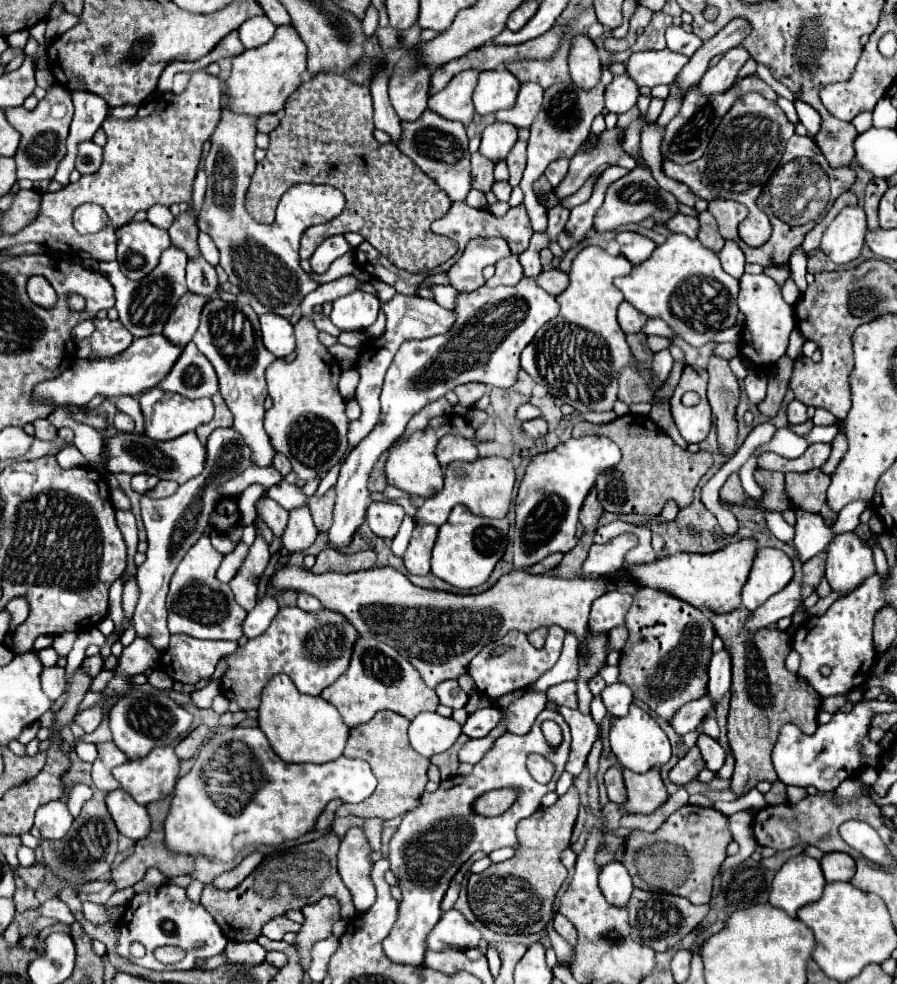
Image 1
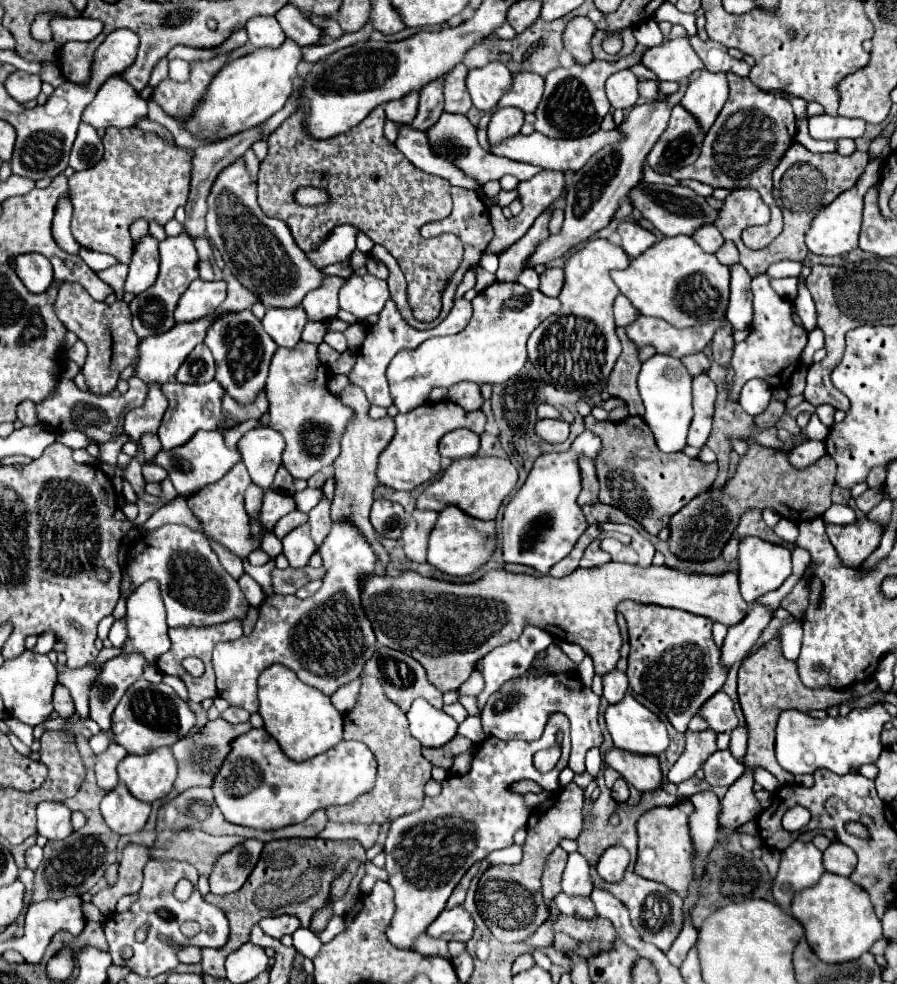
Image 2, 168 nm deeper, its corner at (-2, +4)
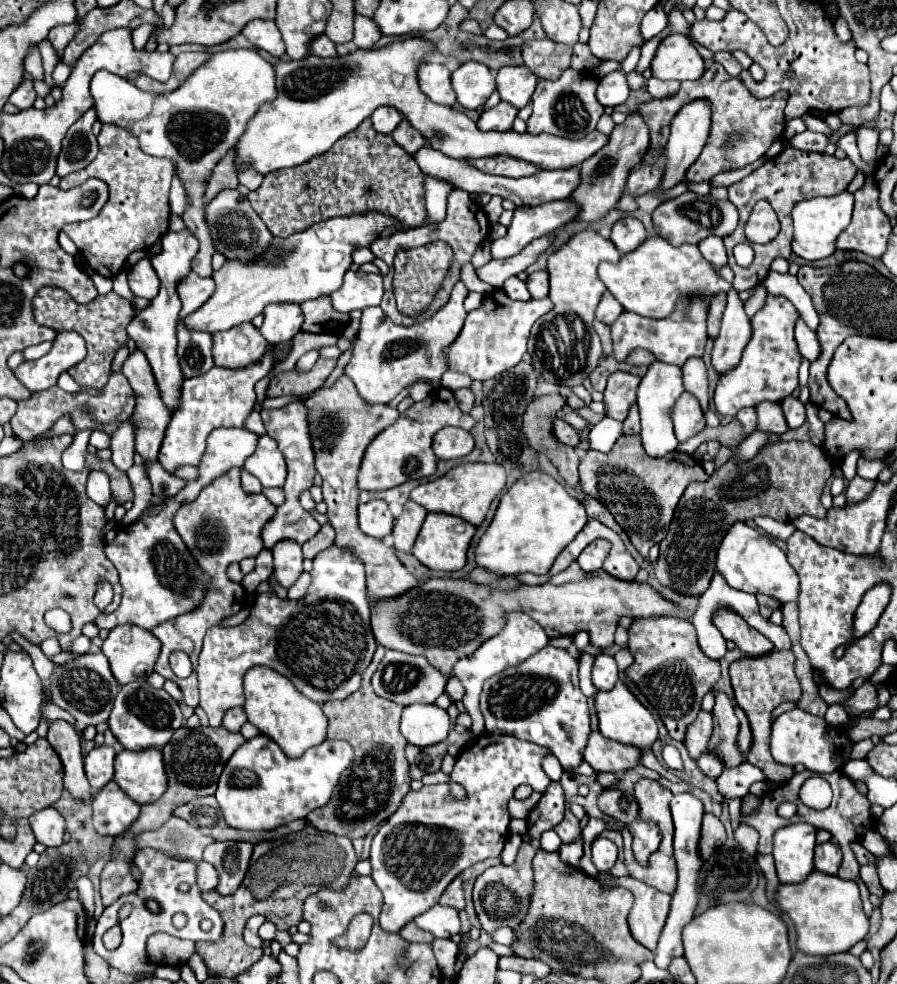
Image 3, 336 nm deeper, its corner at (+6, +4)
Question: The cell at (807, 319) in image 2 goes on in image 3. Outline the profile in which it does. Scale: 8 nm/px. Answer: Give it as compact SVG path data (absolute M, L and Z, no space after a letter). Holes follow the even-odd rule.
M797 320L797 326L795 326L795 340L797 340L797 346L799 346L799 352L805 360L813 362L819 358L821 354L821 346L819 346L819 338L813 330L809 330L805 326L803 320Z

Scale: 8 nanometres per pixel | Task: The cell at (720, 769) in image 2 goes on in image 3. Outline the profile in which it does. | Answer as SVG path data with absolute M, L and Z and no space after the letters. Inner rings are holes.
M743 762L739 768L733 768L729 772L725 770L717 778L717 784L719 784L721 794L729 800L729 798L743 798L747 794L749 786L759 780L767 780L767 776L757 766Z

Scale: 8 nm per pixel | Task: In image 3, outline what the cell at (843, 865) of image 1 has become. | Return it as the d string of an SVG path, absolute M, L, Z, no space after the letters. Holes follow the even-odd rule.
M833 842L817 844L815 846L815 870L823 874L837 874L841 864L841 848Z

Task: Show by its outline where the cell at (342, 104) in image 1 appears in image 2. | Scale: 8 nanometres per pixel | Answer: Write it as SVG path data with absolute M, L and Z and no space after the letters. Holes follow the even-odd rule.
M383 106L369 112L369 116L359 122L351 132L339 134L335 138L327 140L315 140L305 130L305 112L297 110L291 114L271 136L267 158L259 166L259 206L261 210L271 218L281 218L289 224L293 238L297 246L303 252L315 250L323 238L329 236L329 232L335 226L351 224L357 230L365 232L375 244L381 244L389 250L389 254L399 262L405 278L407 278L407 292L409 292L409 304L413 308L413 314L421 322L431 322L437 318L441 310L441 290L445 286L445 280L457 270L461 256L463 256L463 244L455 234L441 234L437 238L423 238L421 226L433 220L441 220L451 214L451 182L443 180L439 176L431 176L419 168L415 168L397 148L395 144L387 142L383 136L383 122L385 122L385 110ZM299 186L319 186L325 188L331 196L329 204L321 206L302 207L293 202L293 194Z

